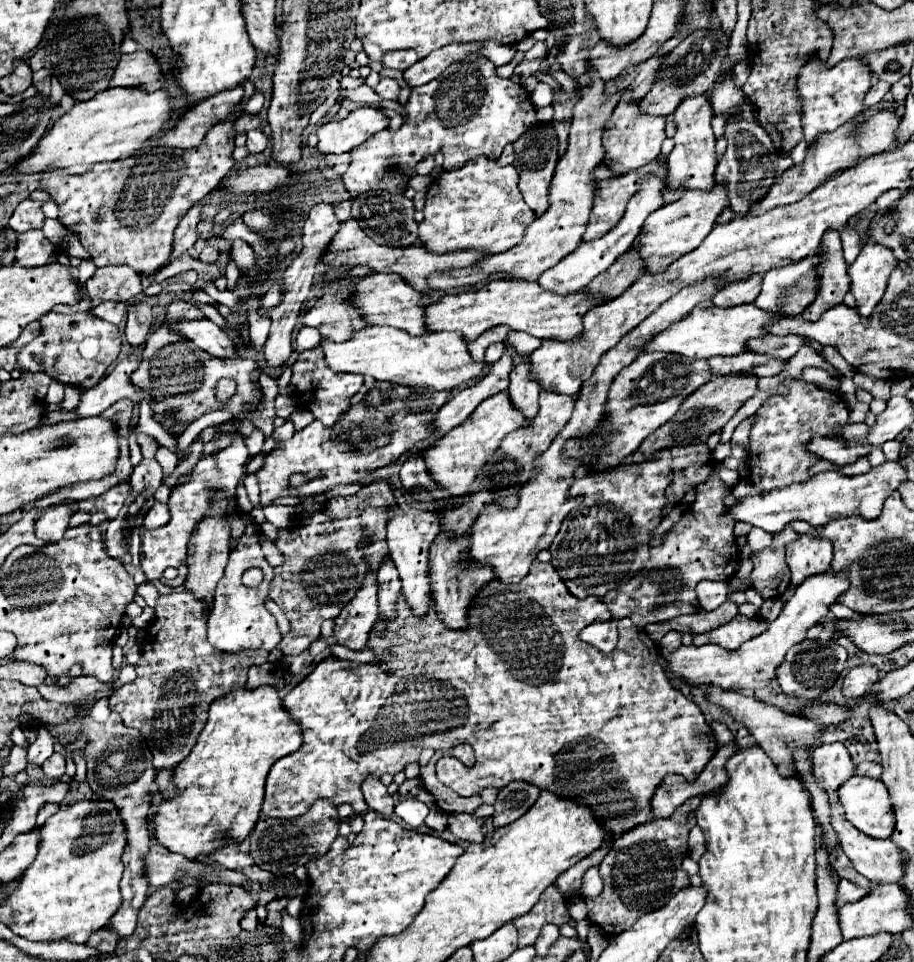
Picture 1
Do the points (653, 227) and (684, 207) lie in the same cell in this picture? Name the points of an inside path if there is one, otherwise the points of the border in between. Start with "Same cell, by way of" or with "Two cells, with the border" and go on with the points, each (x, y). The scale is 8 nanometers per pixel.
Same cell, by way of (666, 216)

